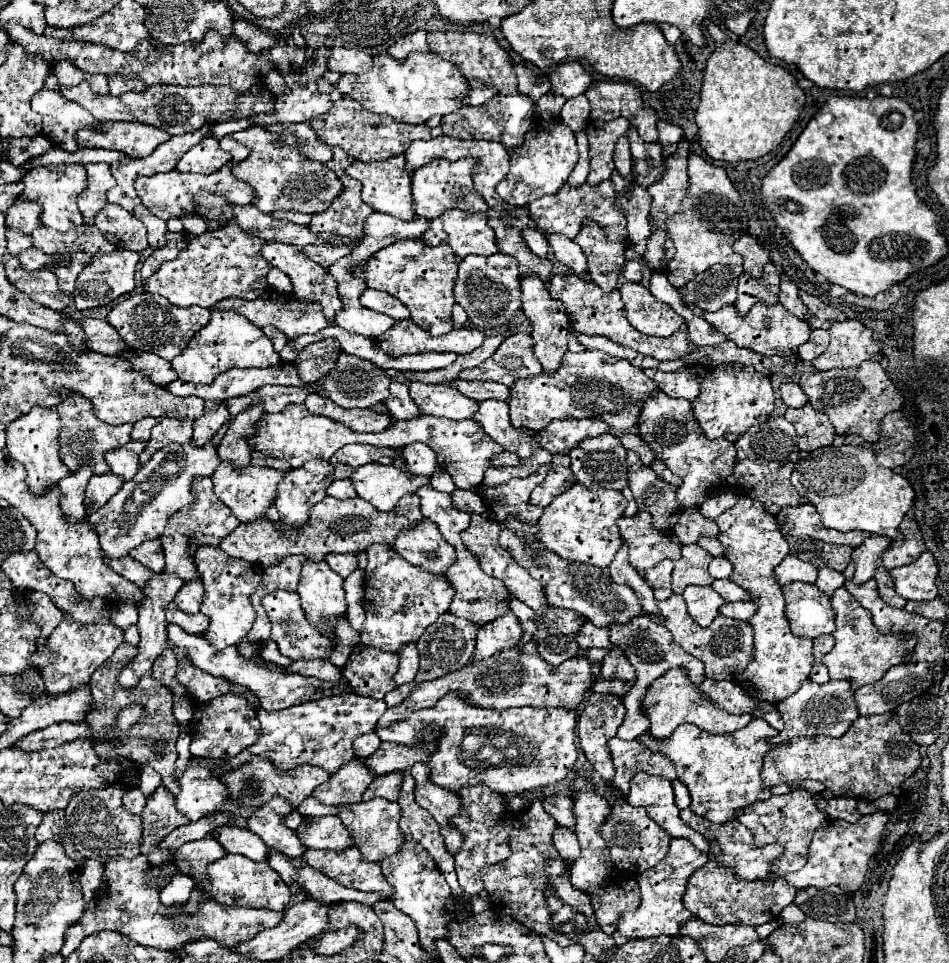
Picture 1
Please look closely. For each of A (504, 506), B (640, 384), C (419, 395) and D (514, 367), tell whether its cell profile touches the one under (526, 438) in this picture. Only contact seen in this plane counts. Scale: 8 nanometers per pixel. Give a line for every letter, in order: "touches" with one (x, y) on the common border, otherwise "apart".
A: touches (515, 477)
B: touches (514, 425)
C: touches (476, 411)
D: apart

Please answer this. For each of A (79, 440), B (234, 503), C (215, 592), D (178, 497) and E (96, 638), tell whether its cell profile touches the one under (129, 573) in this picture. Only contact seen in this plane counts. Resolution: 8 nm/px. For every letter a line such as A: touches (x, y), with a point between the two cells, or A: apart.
A: apart
B: apart
C: apart
D: touches (117, 558)
E: apart

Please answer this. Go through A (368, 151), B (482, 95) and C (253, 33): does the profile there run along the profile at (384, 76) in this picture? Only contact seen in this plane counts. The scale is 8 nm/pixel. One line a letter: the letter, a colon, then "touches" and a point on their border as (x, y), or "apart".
A: touches (373, 111)
B: touches (465, 94)
C: apart

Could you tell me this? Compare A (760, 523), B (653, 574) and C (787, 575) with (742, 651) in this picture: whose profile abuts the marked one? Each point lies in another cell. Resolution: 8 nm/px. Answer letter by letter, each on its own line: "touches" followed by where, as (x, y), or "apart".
A: touches (753, 649)
B: touches (665, 599)
C: apart

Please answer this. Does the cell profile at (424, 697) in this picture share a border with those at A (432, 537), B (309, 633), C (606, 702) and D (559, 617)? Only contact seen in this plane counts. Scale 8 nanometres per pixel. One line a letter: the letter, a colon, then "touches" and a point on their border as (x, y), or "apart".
A: apart
B: apart
C: touches (584, 700)
D: touches (545, 660)

